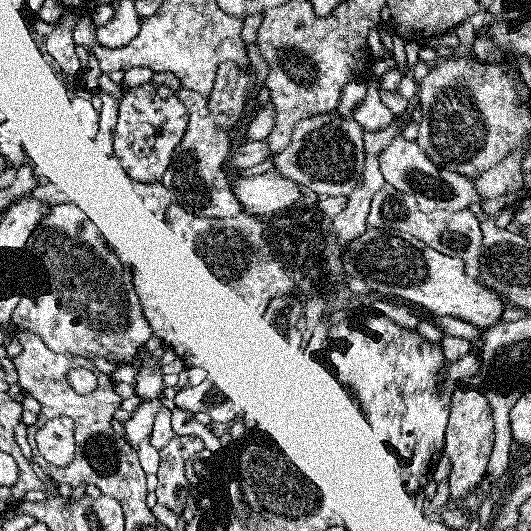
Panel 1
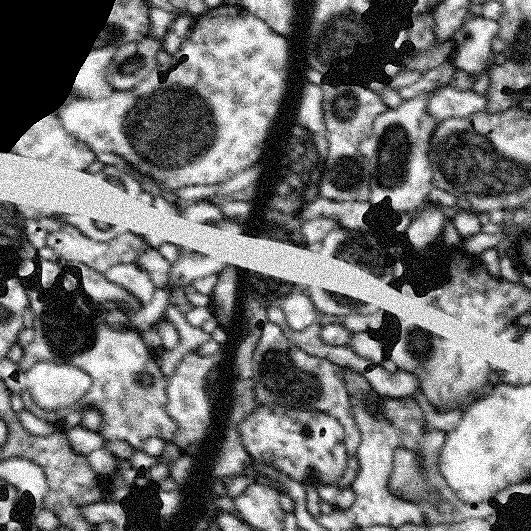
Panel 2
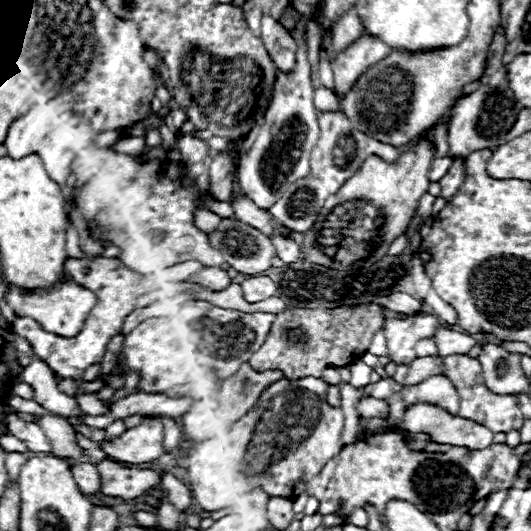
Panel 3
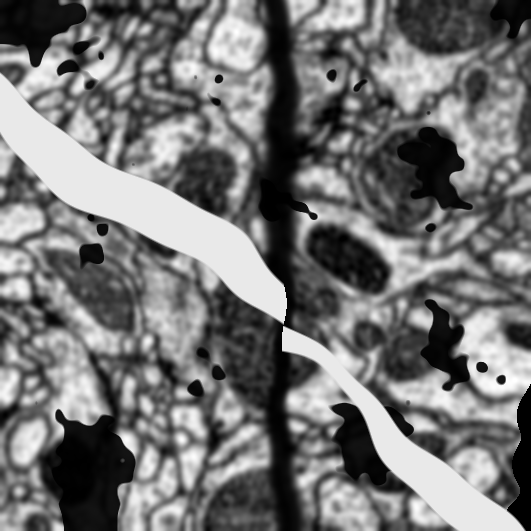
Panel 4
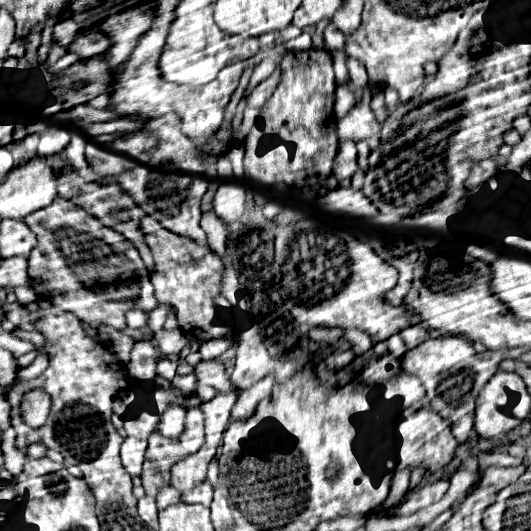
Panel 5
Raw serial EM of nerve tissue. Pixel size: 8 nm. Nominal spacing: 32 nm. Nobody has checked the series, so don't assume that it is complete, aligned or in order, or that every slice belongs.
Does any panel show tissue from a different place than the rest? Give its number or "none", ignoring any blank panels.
none

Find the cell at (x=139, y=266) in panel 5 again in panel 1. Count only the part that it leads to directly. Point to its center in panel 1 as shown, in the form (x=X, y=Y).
(x=79, y=304)

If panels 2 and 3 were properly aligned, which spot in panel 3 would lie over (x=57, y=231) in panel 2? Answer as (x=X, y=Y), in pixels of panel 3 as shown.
(x=524, y=410)

